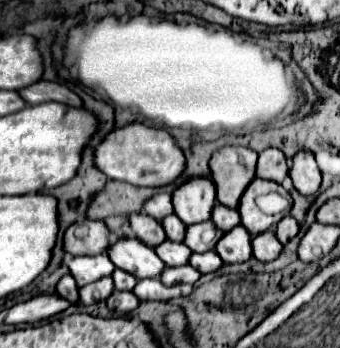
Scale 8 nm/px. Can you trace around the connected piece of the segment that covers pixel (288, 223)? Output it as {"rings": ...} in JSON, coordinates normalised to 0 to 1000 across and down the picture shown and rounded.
{"rings":[[[838,621],[821,644],[815,644],[815,684],[826,701],[850,695],[856,684],[868,684],[879,672],[879,638],[862,621]]]}

